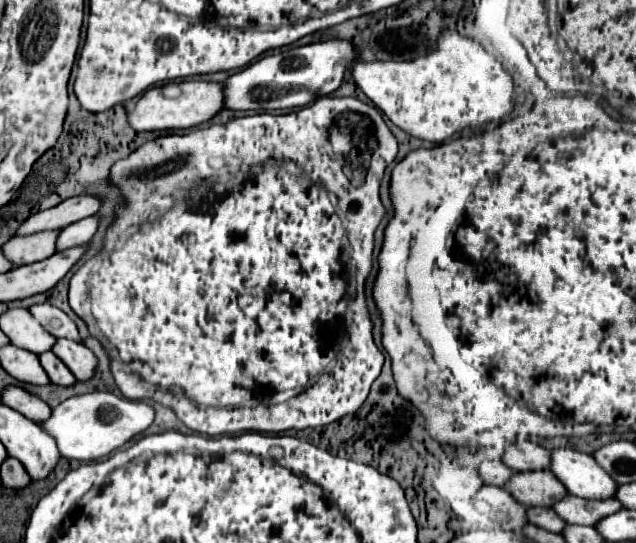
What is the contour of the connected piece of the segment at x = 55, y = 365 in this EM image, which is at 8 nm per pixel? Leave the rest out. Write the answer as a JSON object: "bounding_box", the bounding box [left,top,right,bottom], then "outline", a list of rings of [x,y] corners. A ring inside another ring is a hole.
{"bounding_box":[39,352,77,388],"outline":[[[53,352],[41,354],[39,360],[41,360],[41,366],[45,368],[45,372],[53,384],[67,388],[67,386],[73,386],[77,382],[77,378],[71,374],[71,370]]]}

